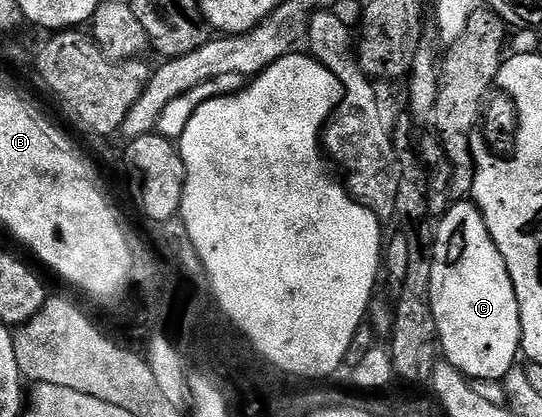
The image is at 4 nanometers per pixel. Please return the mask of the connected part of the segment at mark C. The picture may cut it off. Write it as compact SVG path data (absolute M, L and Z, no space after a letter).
M471 200L450 204L439 231L434 231L431 256L431 307L441 354L464 378L499 384L517 364L523 344L517 292L478 206Z

